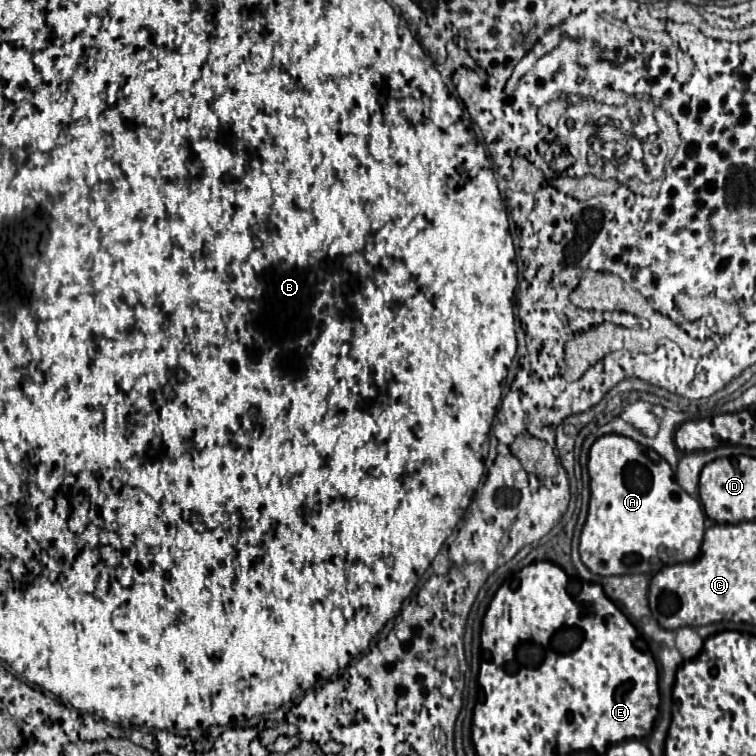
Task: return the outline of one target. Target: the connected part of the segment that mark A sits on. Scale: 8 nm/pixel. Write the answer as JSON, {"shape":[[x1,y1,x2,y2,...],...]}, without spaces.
{"shape":[[603,435,589,449,589,513,579,539,579,553,585,567,595,575,629,575,641,573,651,577,665,565,691,561,699,555,703,533,705,533,705,513,697,499,687,495,673,477,673,471,665,459,661,459,649,447,641,447,623,435]]}

